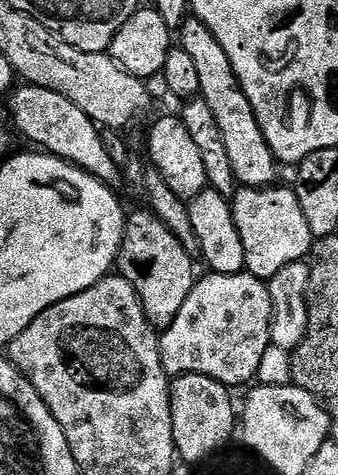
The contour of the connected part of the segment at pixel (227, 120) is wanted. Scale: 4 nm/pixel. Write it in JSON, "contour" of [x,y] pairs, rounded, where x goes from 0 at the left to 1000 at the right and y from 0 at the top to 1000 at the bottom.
{"contour":[[[571,34],[553,36],[533,78],[533,101],[556,109],[592,160],[592,204],[609,213],[615,227],[627,227],[639,261],[651,267],[651,286],[663,286],[663,314],[675,318],[675,337],[686,343],[695,385],[716,392],[814,389],[820,375],[811,373],[822,366],[828,343],[811,331],[805,312],[793,312],[781,278],[769,278],[769,261],[757,253],[746,219],[734,219],[734,202],[722,202],[716,181],[686,143],[686,126],[675,126],[675,109],[651,101],[651,84],[627,76],[615,57]]]}

